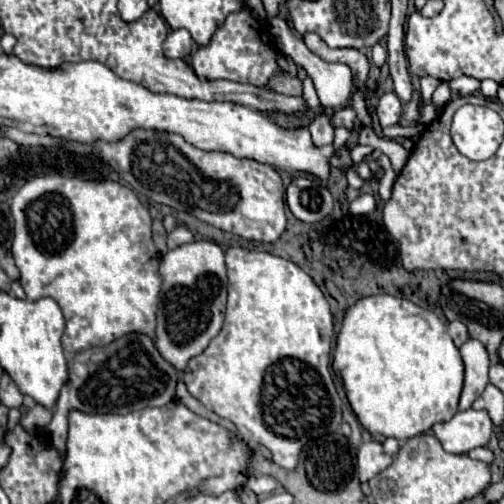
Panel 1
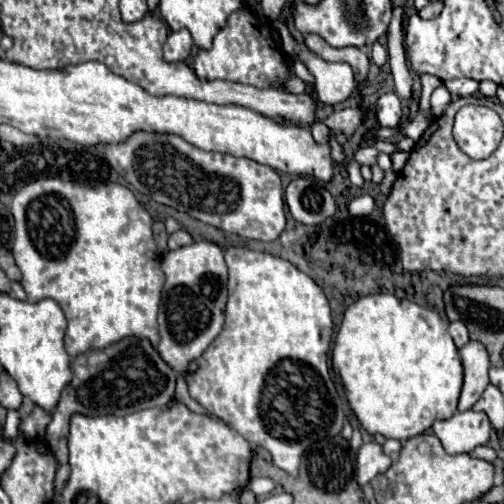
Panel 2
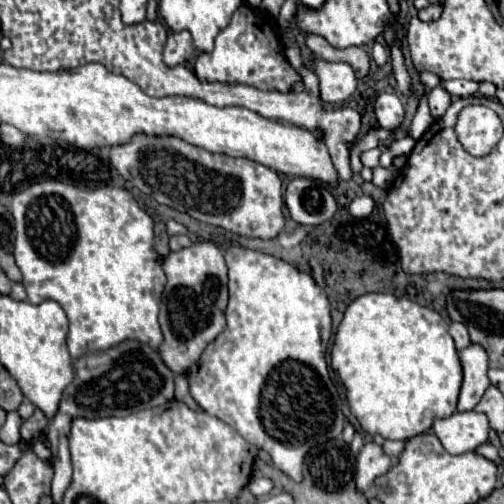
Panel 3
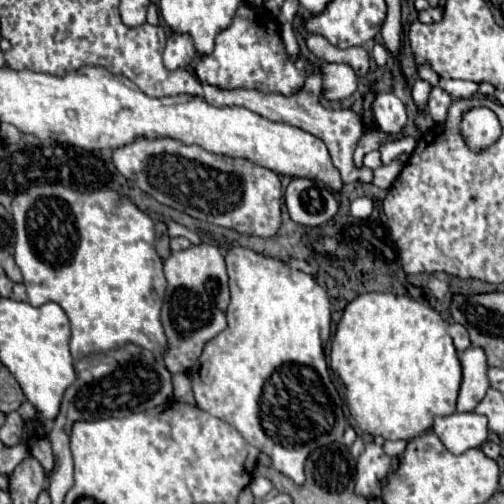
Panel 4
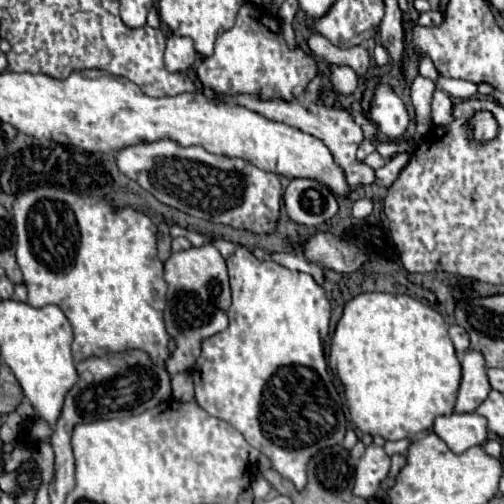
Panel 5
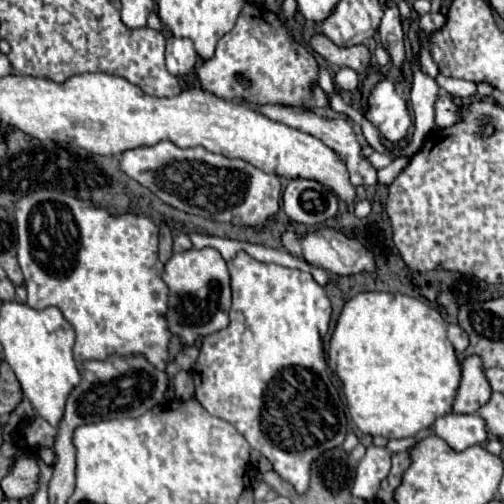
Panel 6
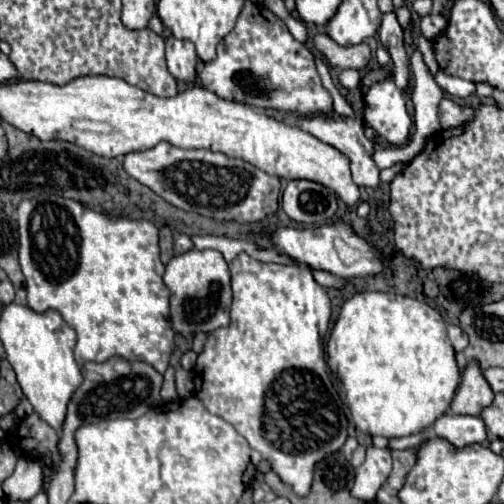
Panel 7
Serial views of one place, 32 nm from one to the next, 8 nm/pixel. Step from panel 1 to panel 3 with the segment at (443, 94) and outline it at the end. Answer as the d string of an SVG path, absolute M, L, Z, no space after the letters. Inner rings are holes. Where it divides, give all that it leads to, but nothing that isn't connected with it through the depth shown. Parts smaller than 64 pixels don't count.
M436 86L432 92L430 92L430 98L428 98L428 104L430 104L430 114L434 120L440 120L440 116L444 116L448 104L450 104L450 94L442 88L442 86Z

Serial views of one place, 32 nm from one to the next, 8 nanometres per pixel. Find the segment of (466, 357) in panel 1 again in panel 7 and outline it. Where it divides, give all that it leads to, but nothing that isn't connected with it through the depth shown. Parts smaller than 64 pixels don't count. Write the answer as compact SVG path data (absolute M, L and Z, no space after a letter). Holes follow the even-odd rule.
M470 362L464 376L462 376L462 384L452 400L450 412L452 414L470 414L470 416L480 416L480 412L484 408L488 408L488 404L492 404L492 388L486 382L486 378L482 376L478 362Z

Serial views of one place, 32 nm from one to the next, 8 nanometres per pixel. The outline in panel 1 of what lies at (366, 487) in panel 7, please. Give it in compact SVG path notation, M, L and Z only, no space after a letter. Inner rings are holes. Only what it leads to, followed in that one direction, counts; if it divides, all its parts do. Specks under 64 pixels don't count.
M370 440L358 448L358 478L360 478L360 482L368 482L372 476L380 474L390 464L392 464L392 458L388 454L384 454L380 442Z

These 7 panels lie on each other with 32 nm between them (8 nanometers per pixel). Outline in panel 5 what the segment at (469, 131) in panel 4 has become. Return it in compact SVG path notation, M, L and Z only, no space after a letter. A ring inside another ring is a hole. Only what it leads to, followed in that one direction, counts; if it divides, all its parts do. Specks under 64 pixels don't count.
M480 112L476 116L476 126L474 126L474 136L478 140L492 140L496 134L498 134L498 126L496 126L496 120L492 120L494 116L490 114L484 114Z

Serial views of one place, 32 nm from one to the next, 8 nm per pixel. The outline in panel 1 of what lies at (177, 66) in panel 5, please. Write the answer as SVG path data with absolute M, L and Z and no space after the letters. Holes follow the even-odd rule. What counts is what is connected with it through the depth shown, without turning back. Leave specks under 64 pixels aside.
M172 30L164 42L164 56L176 60L176 58L188 58L192 52L192 36L188 30Z

